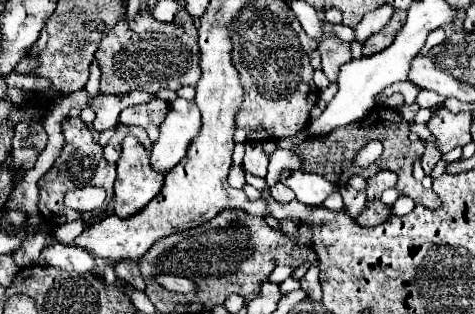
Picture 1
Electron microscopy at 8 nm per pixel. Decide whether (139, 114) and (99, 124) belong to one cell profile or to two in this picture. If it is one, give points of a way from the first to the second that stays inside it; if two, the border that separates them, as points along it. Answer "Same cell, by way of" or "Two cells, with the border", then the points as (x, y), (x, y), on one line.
Two cells, with the border (119, 122), (120, 113), (124, 109), (126, 109), (126, 107), (131, 107), (139, 104), (148, 104), (153, 99), (153, 96)

